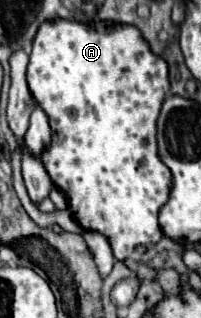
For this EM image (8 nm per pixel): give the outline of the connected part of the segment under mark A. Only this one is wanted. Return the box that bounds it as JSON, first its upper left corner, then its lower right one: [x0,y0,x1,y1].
[28,19,170,261]

